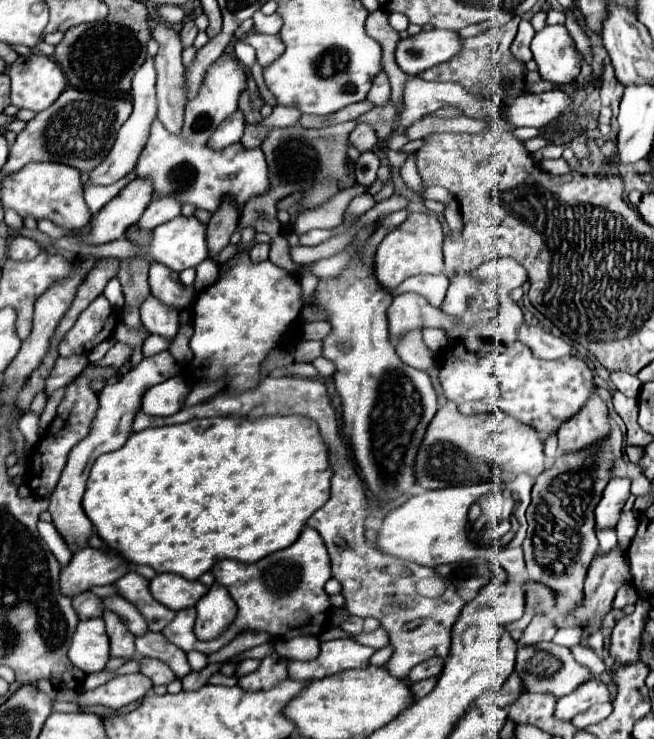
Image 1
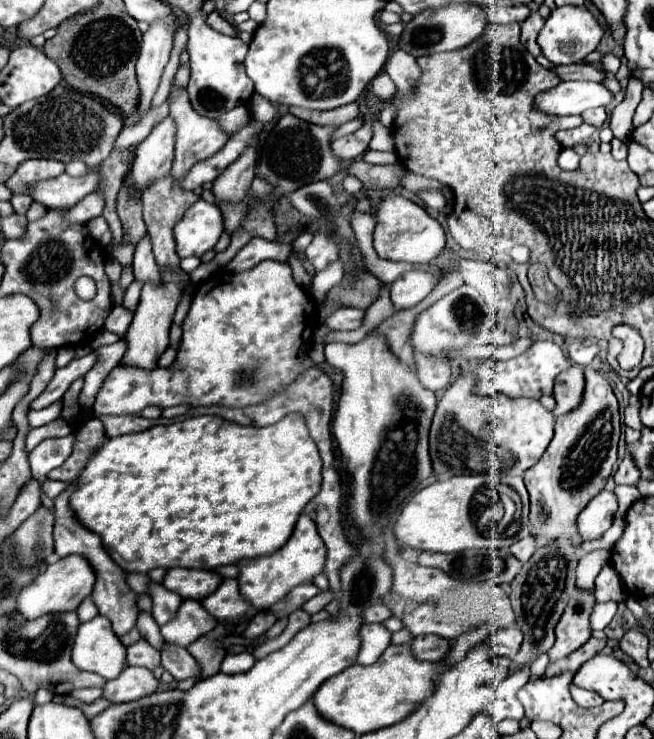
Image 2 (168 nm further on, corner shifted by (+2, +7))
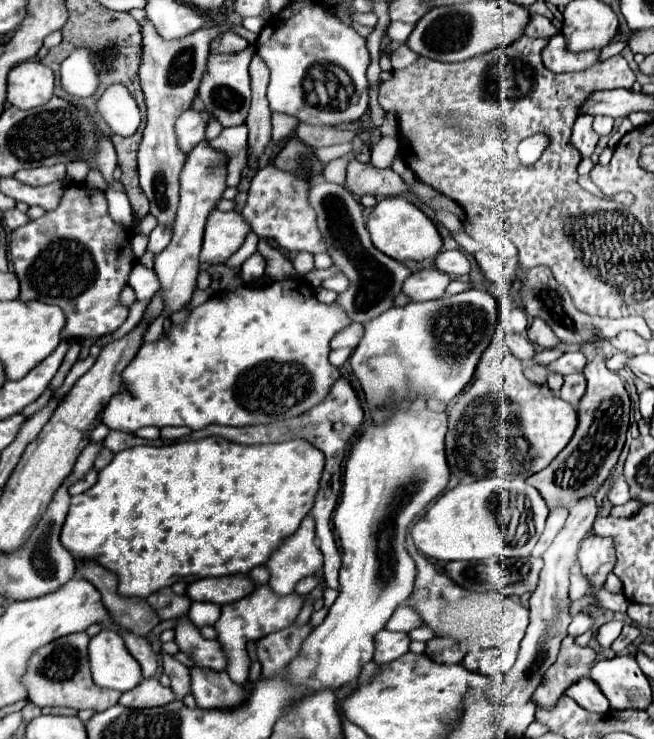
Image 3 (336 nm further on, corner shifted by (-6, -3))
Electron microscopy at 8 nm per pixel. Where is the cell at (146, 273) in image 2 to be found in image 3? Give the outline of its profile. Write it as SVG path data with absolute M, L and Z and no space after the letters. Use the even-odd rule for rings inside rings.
M156 226L156 228L152 230L150 238L148 238L148 252L152 252L154 256L158 256L158 254L168 246L170 238L172 238L172 232L168 232L168 230L162 228L162 226Z

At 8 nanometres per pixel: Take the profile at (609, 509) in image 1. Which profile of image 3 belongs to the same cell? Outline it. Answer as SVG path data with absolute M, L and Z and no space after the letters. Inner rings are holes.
M588 534L582 540L578 562L582 566L582 572L594 582L594 588L602 588L606 576L612 572L616 562L612 540Z

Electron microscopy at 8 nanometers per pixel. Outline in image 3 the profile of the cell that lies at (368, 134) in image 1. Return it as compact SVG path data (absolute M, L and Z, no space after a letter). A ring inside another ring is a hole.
M350 152L350 154L342 156L342 158L336 158L336 160L328 162L328 164L326 164L326 168L324 168L324 172L322 172L322 174L324 174L324 178L326 178L328 182L334 182L334 184L344 184L348 162L350 162L350 160L354 160L354 158L356 158L356 154L354 154L354 152Z

